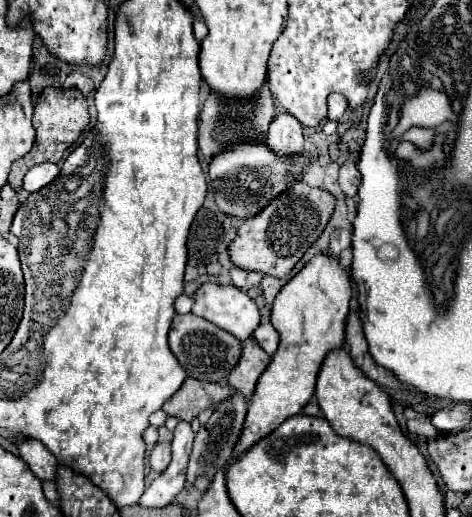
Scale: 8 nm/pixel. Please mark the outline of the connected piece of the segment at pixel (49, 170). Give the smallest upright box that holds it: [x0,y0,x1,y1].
[22,162,60,192]

